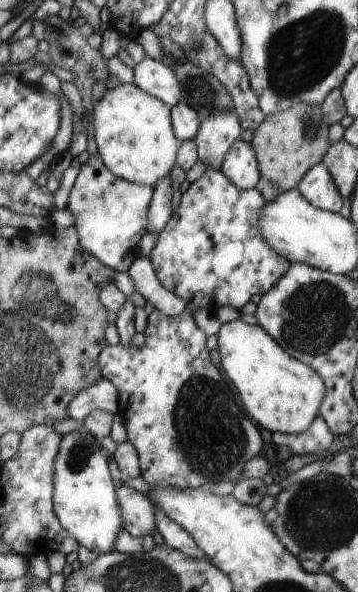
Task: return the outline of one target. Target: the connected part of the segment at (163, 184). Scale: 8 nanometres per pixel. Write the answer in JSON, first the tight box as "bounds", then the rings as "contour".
{"bounds":[146,175,175,233],"contour":[[[169,175],[160,178],[160,181],[152,187],[154,188],[154,193],[148,206],[148,223],[146,230],[147,232],[160,233],[173,214],[171,197],[175,189],[171,187]]]}

